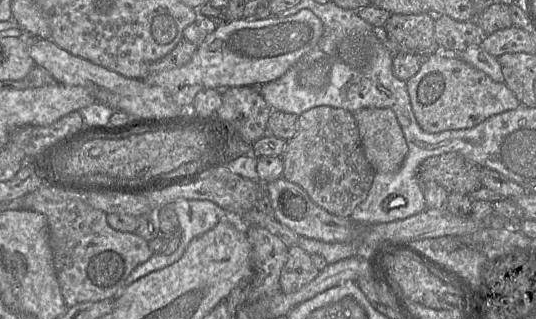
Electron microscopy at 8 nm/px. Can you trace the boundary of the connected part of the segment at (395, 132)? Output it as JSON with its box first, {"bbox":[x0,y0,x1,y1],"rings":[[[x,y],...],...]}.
{"bbox":[353,108,408,172],"rings":[[[363,108],[354,112],[353,117],[374,172],[397,172],[408,154],[408,146],[393,110]]]}

